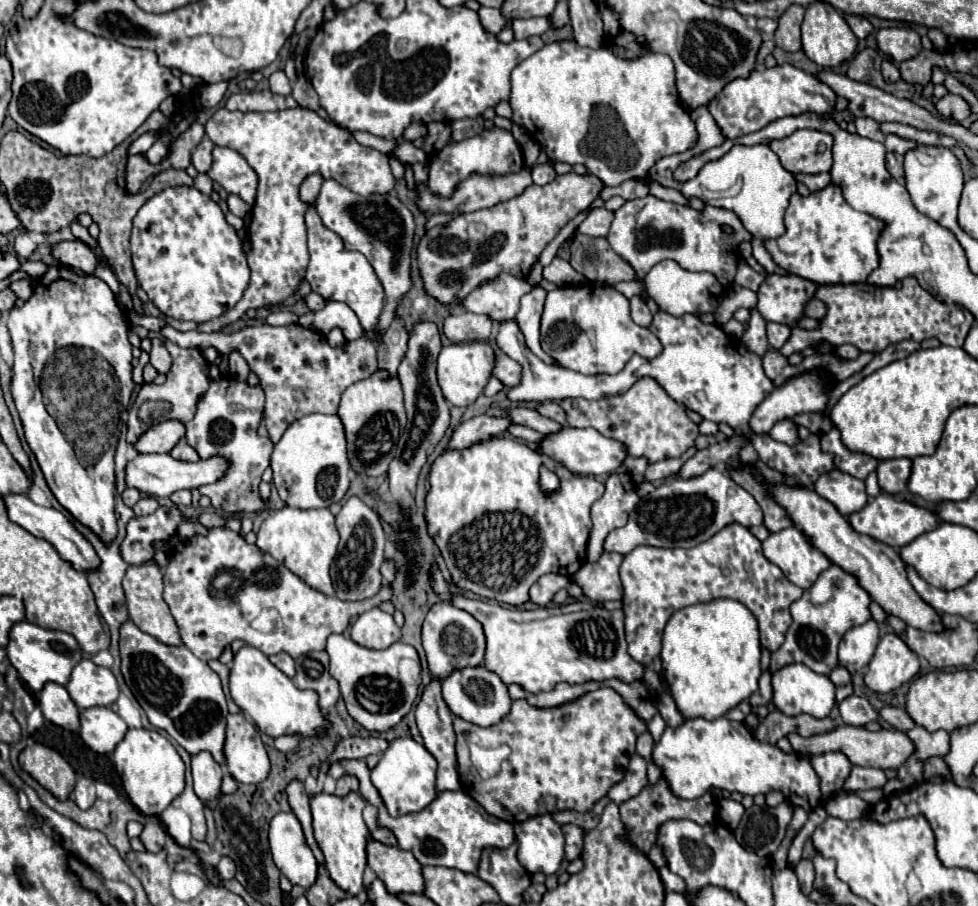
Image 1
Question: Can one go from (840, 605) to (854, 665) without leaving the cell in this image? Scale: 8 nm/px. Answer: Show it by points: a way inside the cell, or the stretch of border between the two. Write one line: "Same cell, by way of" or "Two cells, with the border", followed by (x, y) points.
Two cells, with the border (839, 666), (837, 654), (839, 653), (839, 644), (842, 637), (852, 627), (863, 625), (871, 618)

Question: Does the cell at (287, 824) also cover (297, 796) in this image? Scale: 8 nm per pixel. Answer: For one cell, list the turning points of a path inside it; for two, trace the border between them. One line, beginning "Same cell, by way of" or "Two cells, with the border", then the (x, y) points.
Two cells, with the border (292, 812), (294, 812), (298, 821), (302, 824), (306, 843), (312, 849), (320, 865)

